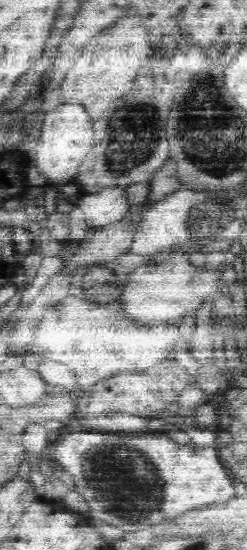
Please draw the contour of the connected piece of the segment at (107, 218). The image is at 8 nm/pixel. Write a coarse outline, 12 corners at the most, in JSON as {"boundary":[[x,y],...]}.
{"boundary":[[123,189],[82,193],[88,227],[121,221],[135,195]]}

